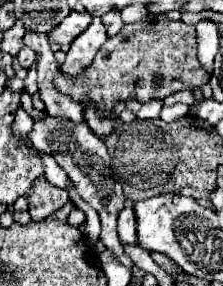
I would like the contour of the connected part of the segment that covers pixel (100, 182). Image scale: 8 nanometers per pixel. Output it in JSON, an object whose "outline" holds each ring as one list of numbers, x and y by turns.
{"outline":[[44,112,44,116,40,120,34,122,32,132,28,134,32,146,36,150,42,150,46,154,52,154,56,158,56,162,66,170,68,178,74,182,80,198,84,202,88,202,98,214,100,214,100,222,102,222,102,234,100,234,100,242,116,254,116,258,120,260,120,264,124,264,126,268,132,270,134,266,132,260,122,252,122,244,116,232,116,220,120,210,124,208,126,196,122,192,122,186,118,182,118,178,112,172,110,166,110,154,106,150,106,144,96,138,96,134,92,134,92,130,88,130,88,124,74,124,68,118,56,118]]}

